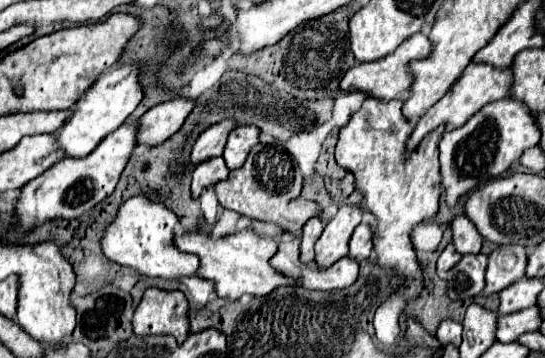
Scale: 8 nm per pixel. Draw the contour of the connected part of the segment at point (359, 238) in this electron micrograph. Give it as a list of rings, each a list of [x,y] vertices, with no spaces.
[[[360,224],[350,238],[350,258],[364,260],[372,252],[372,232],[368,224]]]

